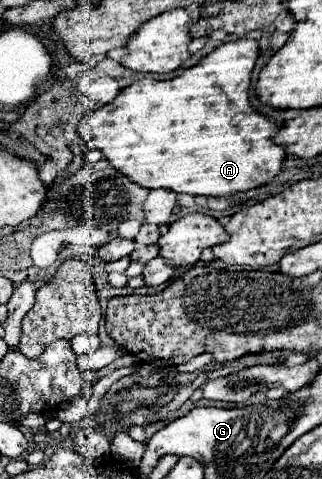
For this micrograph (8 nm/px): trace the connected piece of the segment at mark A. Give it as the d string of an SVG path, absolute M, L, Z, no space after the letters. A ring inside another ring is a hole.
M242 38L224 42L202 58L202 62L186 68L182 76L172 80L142 78L126 86L114 102L84 116L78 132L86 142L98 148L116 170L150 190L168 188L192 196L232 196L272 182L286 160L286 152L284 146L274 142L272 130L260 132L260 114L254 110L248 96L252 64L258 56L260 46L256 40Z

